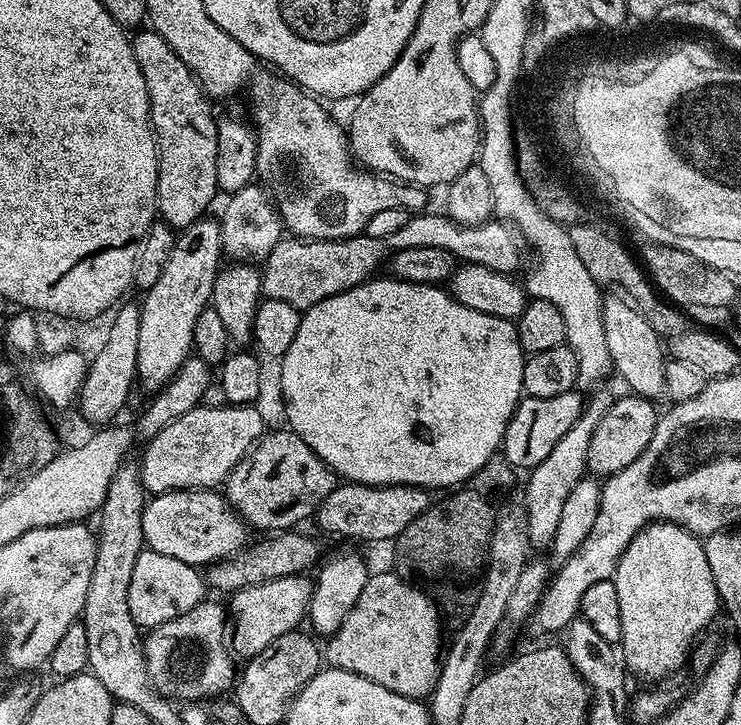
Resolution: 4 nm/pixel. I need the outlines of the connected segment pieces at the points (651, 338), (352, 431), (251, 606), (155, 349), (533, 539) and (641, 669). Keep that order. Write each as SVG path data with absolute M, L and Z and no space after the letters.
M608 294L603 297L602 327L606 330L606 346L610 350L610 358L615 375L621 376L629 384L631 391L638 396L657 398L664 396L664 366L666 348L662 345L662 337L638 309L619 294Z
M369 278L363 283L346 289L344 292L336 293L326 298L324 301L318 302L314 306L302 312L300 321L298 322L298 334L294 334L294 342L290 342L290 350L286 350L284 356L279 357L280 364L280 392L284 395L284 412L288 415L287 427L298 434L298 438L302 438L302 442L306 442L306 446L310 446L310 450L314 450L314 454L318 454L318 458L322 458L322 462L326 462L326 466L336 473L337 477L343 478L345 481L354 484L373 484L374 486L382 486L383 484L405 484L406 486L414 486L415 488L426 488L435 490L435 488L448 488L444 490L452 490L457 486L469 480L478 469L488 460L493 459L501 451L504 442L504 431L510 422L510 418L516 412L516 405L522 399L524 383L522 382L522 374L524 373L524 362L526 353L520 346L520 339L516 333L516 324L511 320L503 320L502 318L494 318L490 314L482 314L478 310L470 310L470 306L462 306L462 302L458 302L452 297L452 293L443 287L435 284L415 284L414 282L406 282L395 278L387 278L388 280L376 280L377 278Z
M301 574L299 576L279 576L261 584L239 588L236 592L231 593L231 651L237 657L251 658L262 650L266 650L266 646L270 646L274 638L282 638L282 634L297 631L305 623L313 587L313 581L307 575Z
M219 219L194 222L189 228L179 229L162 275L143 293L144 302L139 305L141 325L138 327L136 375L148 394L155 394L170 383L184 360L193 355L194 322L198 322L198 314L209 307L223 256Z
M604 390L593 391L587 397L578 422L574 422L574 426L570 426L570 430L566 430L566 434L558 438L554 450L550 450L550 454L546 454L546 458L542 458L542 462L538 462L538 466L527 473L528 485L524 488L522 507L528 518L528 543L533 549L547 549L551 545L558 530L566 497L570 494L570 490L574 490L574 486L578 486L580 480L585 479L588 451L594 438L594 430L598 422L602 422L606 410L610 410L614 399L613 393L600 391Z
M653 522L634 537L620 555L616 563L616 589L618 590L618 610L622 613L622 634L618 645L623 657L624 666L644 682L664 682L680 667L689 663L694 645L700 631L720 612L722 605L718 590L715 589L714 577L706 562L704 540L679 528L676 524Z

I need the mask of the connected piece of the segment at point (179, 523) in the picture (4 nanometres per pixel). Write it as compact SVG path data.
M185 490L153 495L144 506L142 530L147 547L158 554L170 554L170 558L178 558L178 562L197 566L211 566L218 560L237 555L249 539L249 529L244 521L216 490Z

